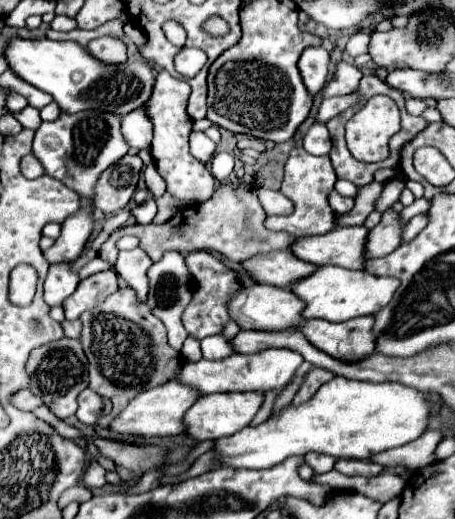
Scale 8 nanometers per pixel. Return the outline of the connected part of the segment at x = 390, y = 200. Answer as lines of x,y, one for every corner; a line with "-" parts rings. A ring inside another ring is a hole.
398,176
398,178
386,182
382,194
378,196
378,200
376,200
376,204
374,204
374,210
376,210
376,212
386,212
394,202
398,202
398,196
400,196
400,192
404,190
404,184
406,184
404,176

